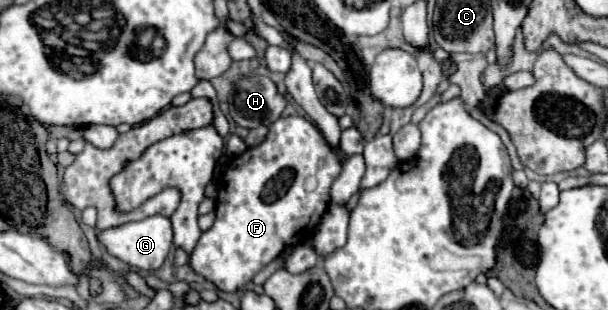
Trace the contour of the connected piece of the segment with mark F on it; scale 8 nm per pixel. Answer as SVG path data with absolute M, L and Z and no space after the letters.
M292 115L278 119L268 127L266 139L230 161L230 167L220 179L216 197L216 219L208 231L202 233L194 251L190 253L190 267L220 291L234 293L242 289L258 271L272 263L286 247L304 243L312 237L320 217L330 203L330 187L342 171L342 161L324 141L322 133L304 117Z

